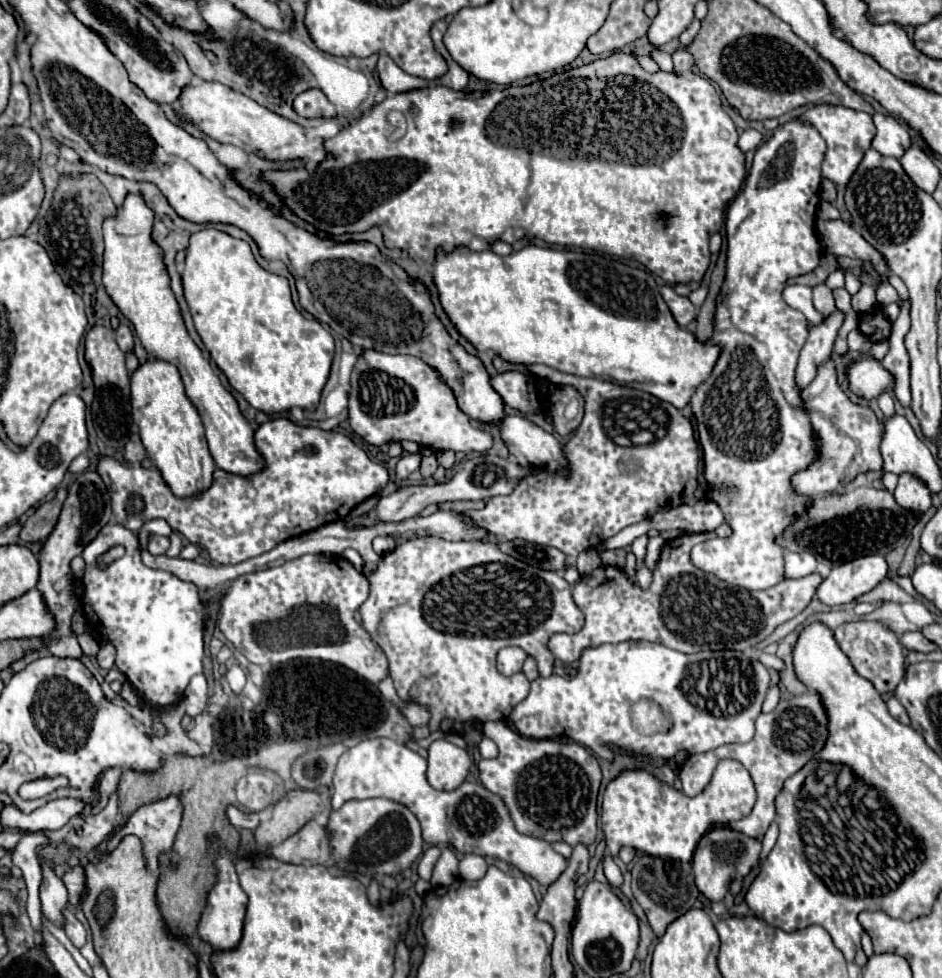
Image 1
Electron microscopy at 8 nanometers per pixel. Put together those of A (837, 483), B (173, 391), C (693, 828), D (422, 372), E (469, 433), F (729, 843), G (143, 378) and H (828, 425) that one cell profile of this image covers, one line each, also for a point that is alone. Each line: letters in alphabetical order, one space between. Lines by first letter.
A H
B G
C
D E
F

